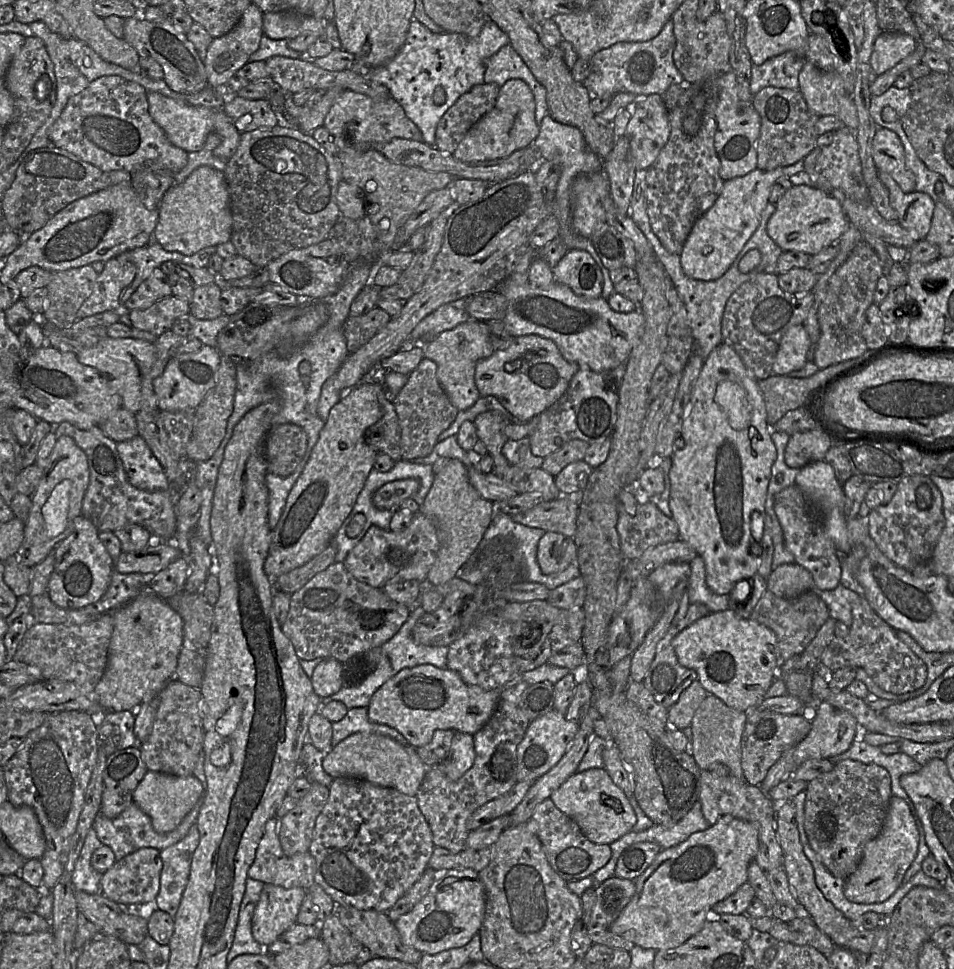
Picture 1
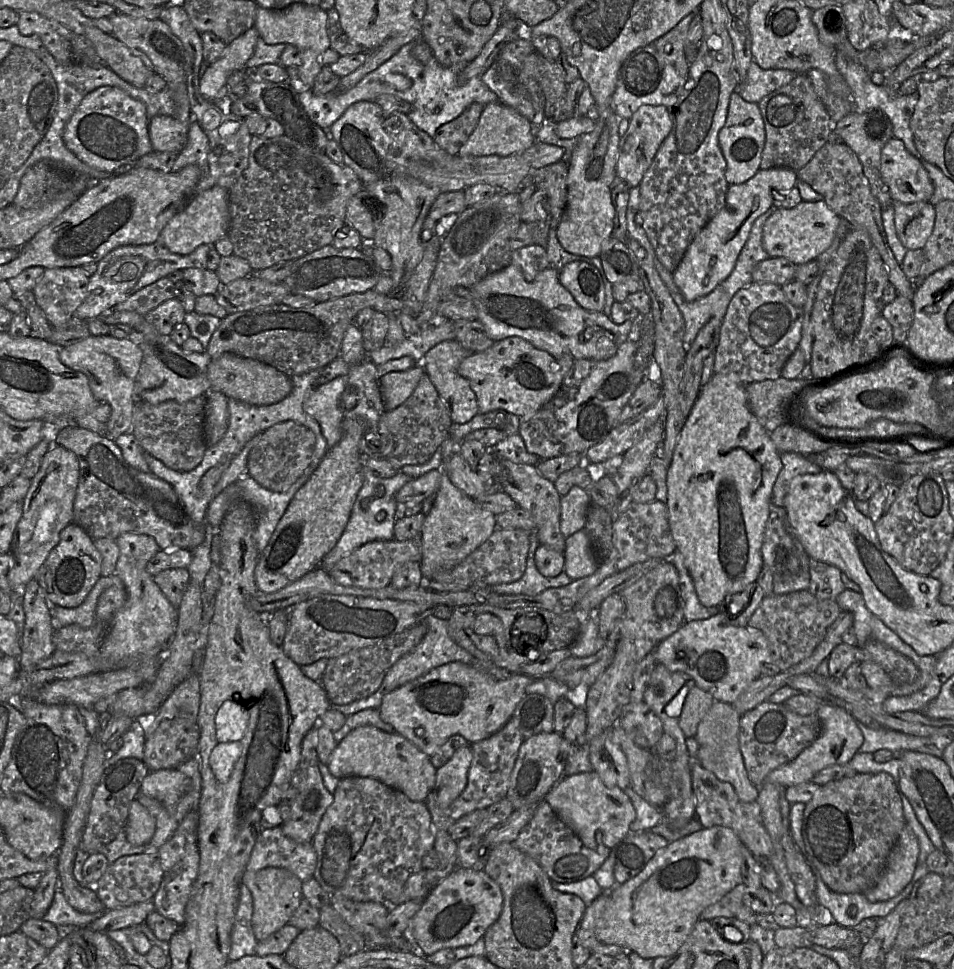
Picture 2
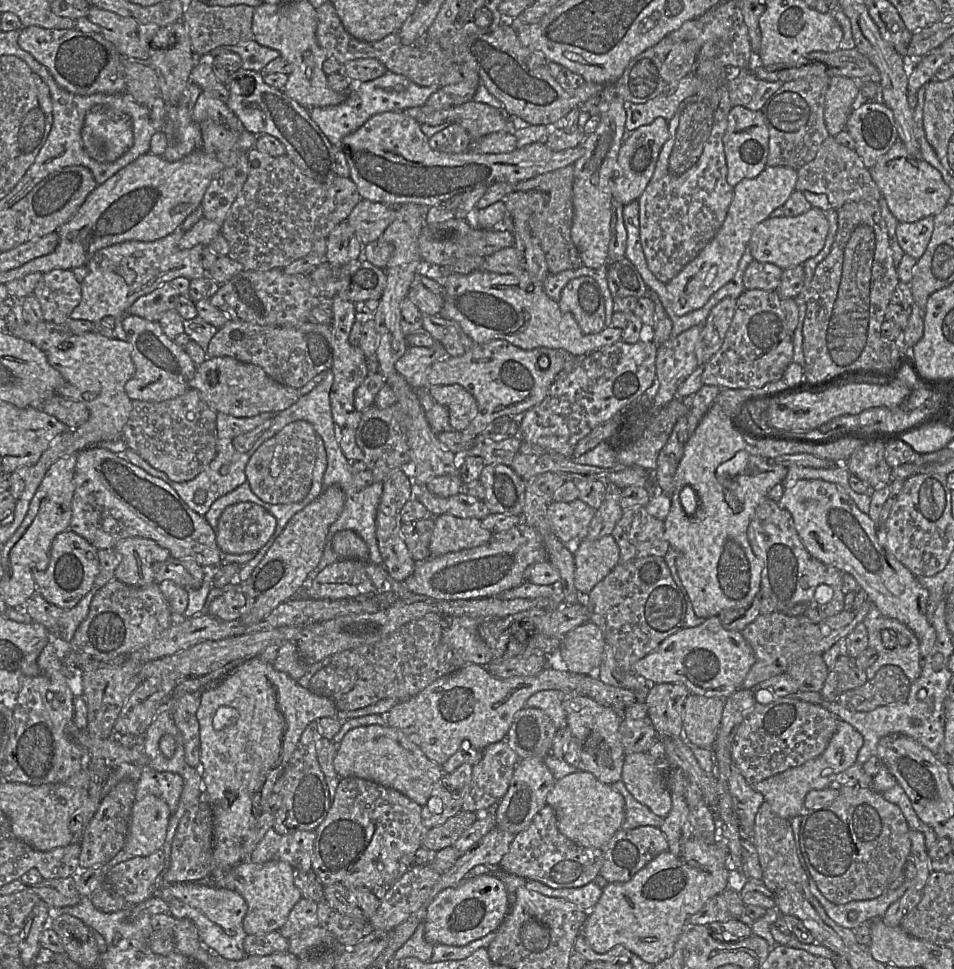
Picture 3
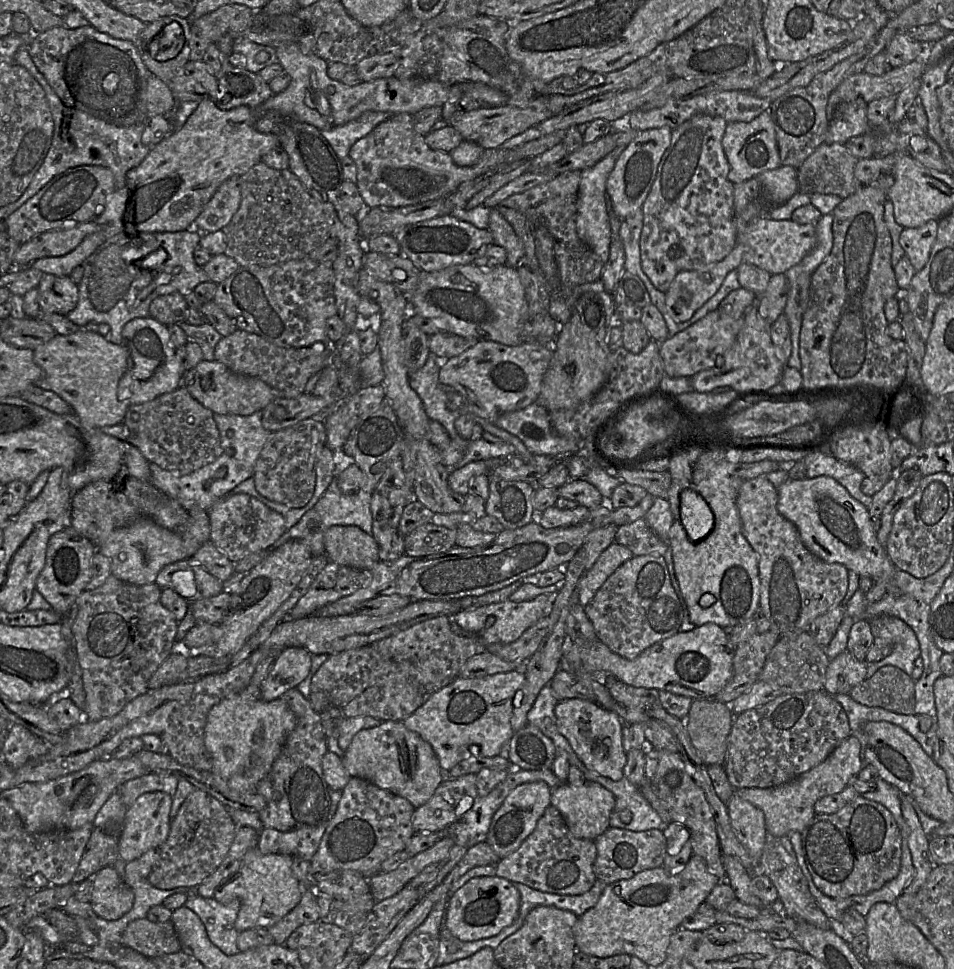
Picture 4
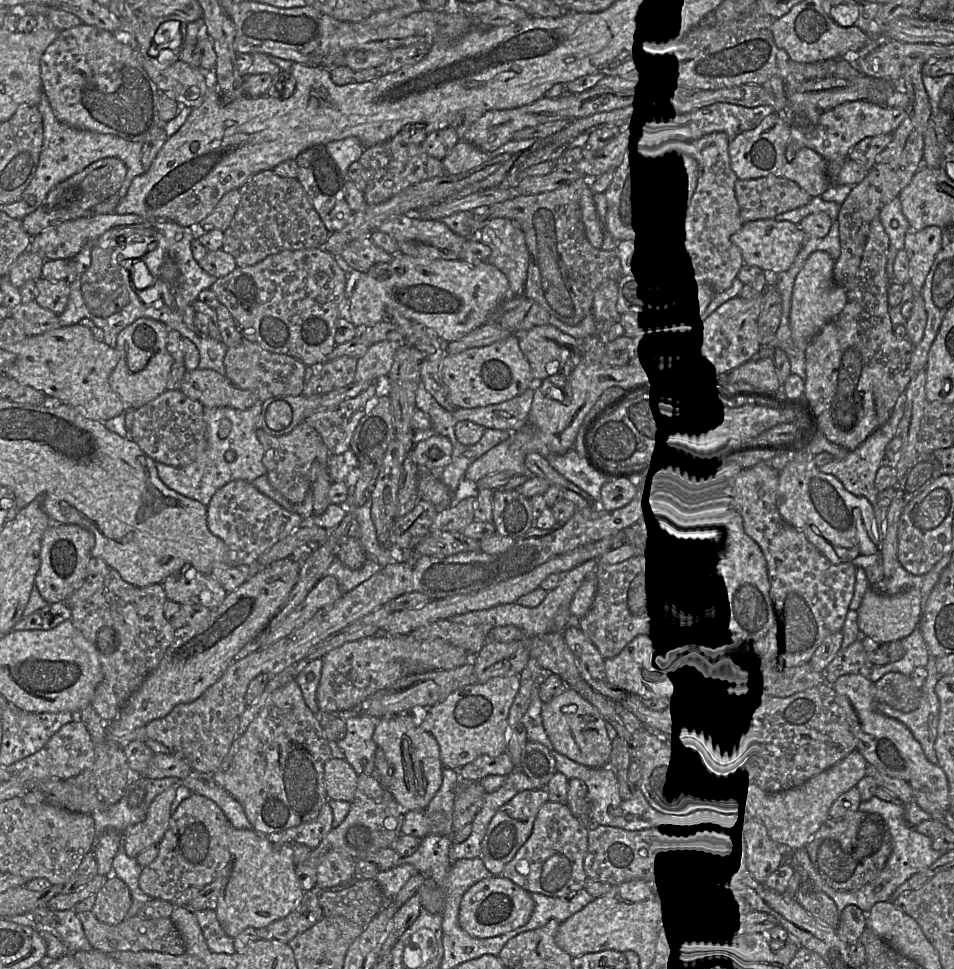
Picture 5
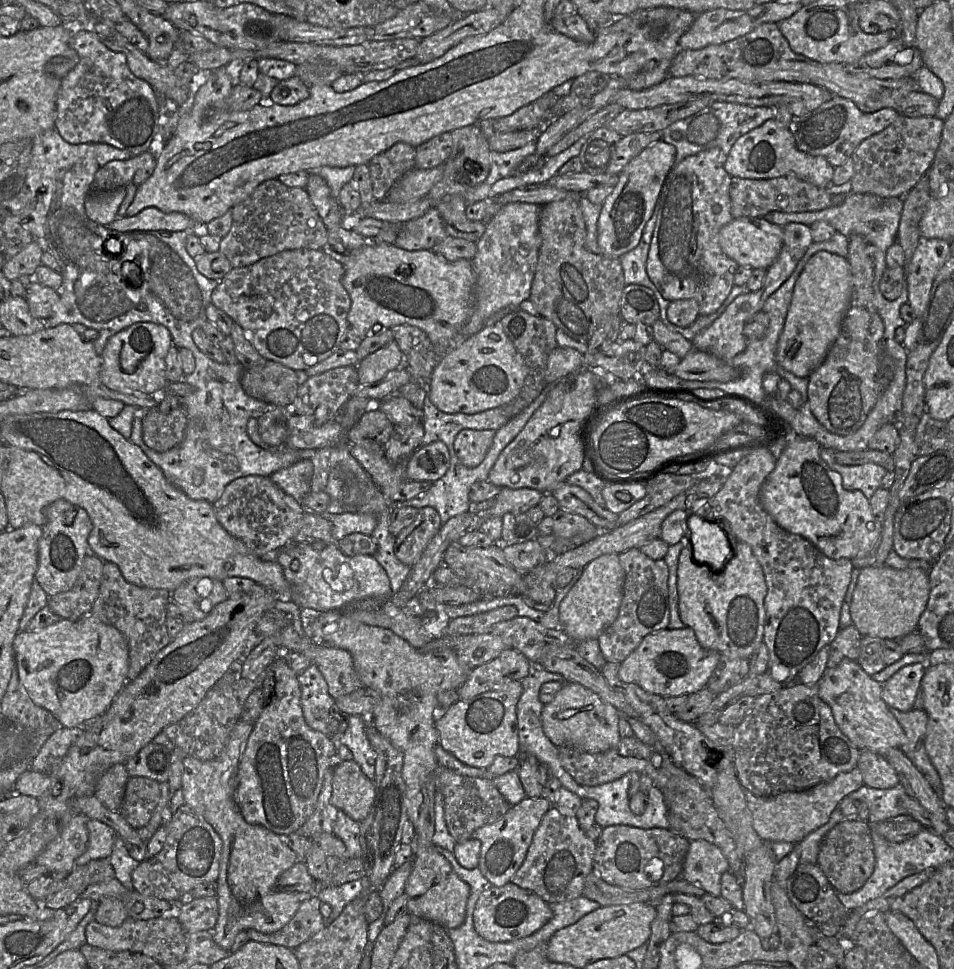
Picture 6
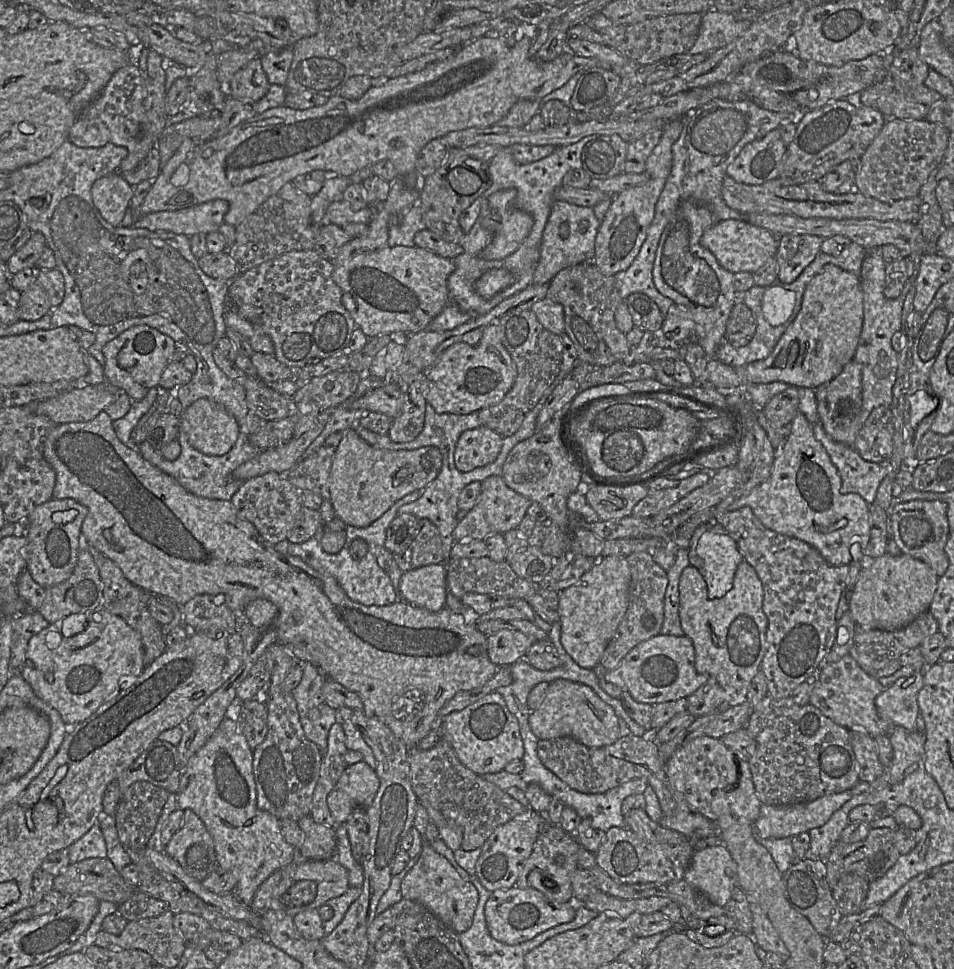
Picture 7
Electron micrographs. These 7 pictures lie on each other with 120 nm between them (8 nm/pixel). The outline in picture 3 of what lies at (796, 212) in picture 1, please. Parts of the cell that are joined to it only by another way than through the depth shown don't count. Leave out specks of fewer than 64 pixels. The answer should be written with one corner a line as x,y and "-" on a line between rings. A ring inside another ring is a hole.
811,207
798,216
769,217
754,228
749,250
754,260
773,263
784,270
816,256
824,247
828,231
829,223
825,212
816,207

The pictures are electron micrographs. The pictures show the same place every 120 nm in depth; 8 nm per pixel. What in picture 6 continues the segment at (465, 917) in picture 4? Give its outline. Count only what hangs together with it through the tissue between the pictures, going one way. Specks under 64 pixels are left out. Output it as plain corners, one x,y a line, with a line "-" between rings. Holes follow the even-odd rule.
509,882
500,887
491,886
480,894
473,912
473,925
475,931
487,941
508,942
535,933
552,915
549,904
541,897

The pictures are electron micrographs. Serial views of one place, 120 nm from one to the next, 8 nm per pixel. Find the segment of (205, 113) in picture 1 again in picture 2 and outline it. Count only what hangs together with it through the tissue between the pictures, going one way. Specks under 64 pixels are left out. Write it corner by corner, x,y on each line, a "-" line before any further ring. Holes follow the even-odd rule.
168,115
152,117
148,131
154,152
180,152
188,138
188,126

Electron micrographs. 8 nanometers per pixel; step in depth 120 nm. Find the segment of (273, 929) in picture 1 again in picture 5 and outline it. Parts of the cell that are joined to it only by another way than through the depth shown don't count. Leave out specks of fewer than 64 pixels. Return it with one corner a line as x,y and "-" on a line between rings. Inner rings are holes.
228,829
230,866
217,901
217,919
233,939
245,928
256,929
287,916
300,902
303,889
298,881
292,848
273,844
254,829

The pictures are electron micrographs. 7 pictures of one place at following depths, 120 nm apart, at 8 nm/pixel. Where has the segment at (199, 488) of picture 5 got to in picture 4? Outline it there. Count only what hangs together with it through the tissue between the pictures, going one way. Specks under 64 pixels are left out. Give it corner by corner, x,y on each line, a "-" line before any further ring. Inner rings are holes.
262,411
246,416
214,413
213,418
219,431
221,447
224,450
233,449
233,456
228,456
223,452
214,462
187,475
176,475
155,463
149,463
152,483
186,510
199,507
208,511
216,502
229,495
240,483
253,478
256,460
269,438
267,434
270,432
265,430
261,424
-
228,431
233,431
233,437
227,437

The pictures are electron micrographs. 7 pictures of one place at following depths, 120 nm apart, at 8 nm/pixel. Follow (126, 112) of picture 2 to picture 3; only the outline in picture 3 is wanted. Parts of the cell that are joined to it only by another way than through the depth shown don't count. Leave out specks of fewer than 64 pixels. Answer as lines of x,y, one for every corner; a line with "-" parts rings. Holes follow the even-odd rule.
93,106
87,113
81,131
87,154
101,163
114,162
134,142
131,120
112,109

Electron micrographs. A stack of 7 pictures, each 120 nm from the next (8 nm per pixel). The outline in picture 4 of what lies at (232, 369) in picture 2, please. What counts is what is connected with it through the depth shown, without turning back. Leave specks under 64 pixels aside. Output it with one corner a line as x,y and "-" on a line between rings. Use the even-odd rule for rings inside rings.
202,360
197,366
185,372
182,386
205,408
216,414
251,415
262,411
269,403
279,397
279,393
262,380
255,377
237,375
224,364

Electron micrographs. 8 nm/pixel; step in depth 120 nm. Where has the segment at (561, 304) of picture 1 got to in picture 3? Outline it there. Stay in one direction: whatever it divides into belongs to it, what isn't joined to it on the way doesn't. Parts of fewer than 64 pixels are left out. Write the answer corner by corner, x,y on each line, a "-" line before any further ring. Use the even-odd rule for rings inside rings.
475,270
469,274
451,274
442,280
445,289
444,303
439,316
457,322
464,333
475,344
483,344
492,340
505,340
523,350
539,347
563,349
574,357
583,357
610,346
621,340
622,330
614,326
606,326
596,334
584,334
570,313
563,313
558,302
550,299
541,284
534,284
526,270
518,274
498,274
485,270

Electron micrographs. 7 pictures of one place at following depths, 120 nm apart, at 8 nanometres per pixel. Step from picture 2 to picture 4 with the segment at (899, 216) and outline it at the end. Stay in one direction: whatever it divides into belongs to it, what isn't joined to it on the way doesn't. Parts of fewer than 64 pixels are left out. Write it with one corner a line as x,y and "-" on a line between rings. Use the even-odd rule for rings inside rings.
930,220
917,228
903,228
899,242
916,272
926,265
937,237
937,230
937,220

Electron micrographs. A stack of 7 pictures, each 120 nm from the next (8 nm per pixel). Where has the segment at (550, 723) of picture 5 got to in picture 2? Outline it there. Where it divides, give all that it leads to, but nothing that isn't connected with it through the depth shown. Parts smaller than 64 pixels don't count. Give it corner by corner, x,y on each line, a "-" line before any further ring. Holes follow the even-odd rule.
609,730
593,738
588,747
593,770
605,785
622,790
630,787
627,758
619,745
610,739

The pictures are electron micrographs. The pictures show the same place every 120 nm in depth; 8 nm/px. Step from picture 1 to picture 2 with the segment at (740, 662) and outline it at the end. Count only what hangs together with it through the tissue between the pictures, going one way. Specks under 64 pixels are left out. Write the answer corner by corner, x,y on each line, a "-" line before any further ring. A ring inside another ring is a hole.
725,611
706,620
684,622
653,650
656,664
663,664
671,672
688,674
696,686
708,692
715,701
732,704
751,682
761,676
770,647
762,631
732,625
730,619

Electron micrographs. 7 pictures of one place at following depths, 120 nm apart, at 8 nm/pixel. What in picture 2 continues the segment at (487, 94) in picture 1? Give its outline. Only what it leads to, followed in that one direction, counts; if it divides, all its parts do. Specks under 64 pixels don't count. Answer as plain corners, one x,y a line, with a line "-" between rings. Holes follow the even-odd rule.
480,103
471,104
456,119
437,129
434,142
449,155
457,155
477,126
484,107

